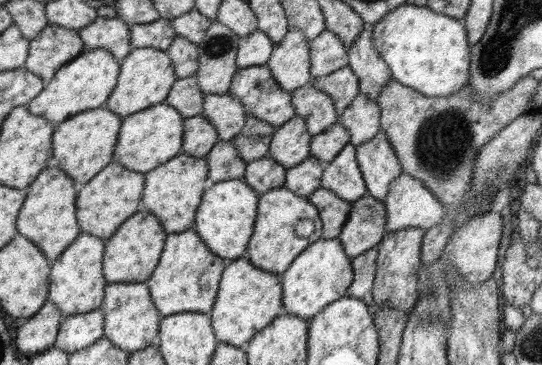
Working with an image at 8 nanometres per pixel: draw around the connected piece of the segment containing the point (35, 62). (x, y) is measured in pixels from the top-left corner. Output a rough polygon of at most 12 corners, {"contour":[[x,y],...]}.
{"contour":[[49,24],[24,66],[48,84],[86,50],[78,31]]}

